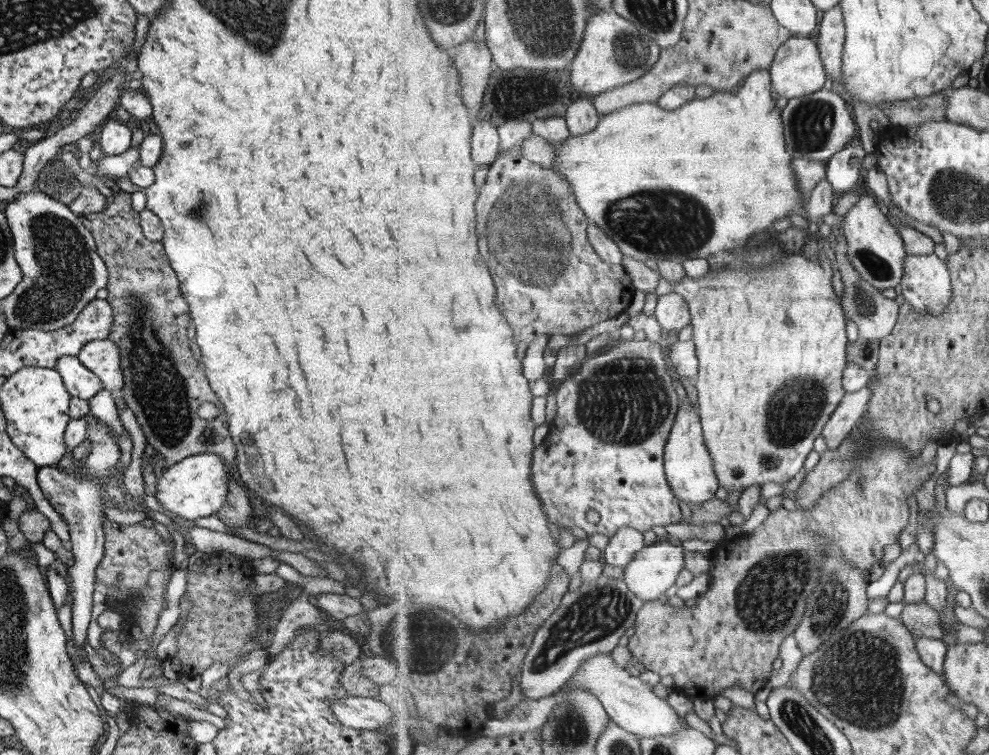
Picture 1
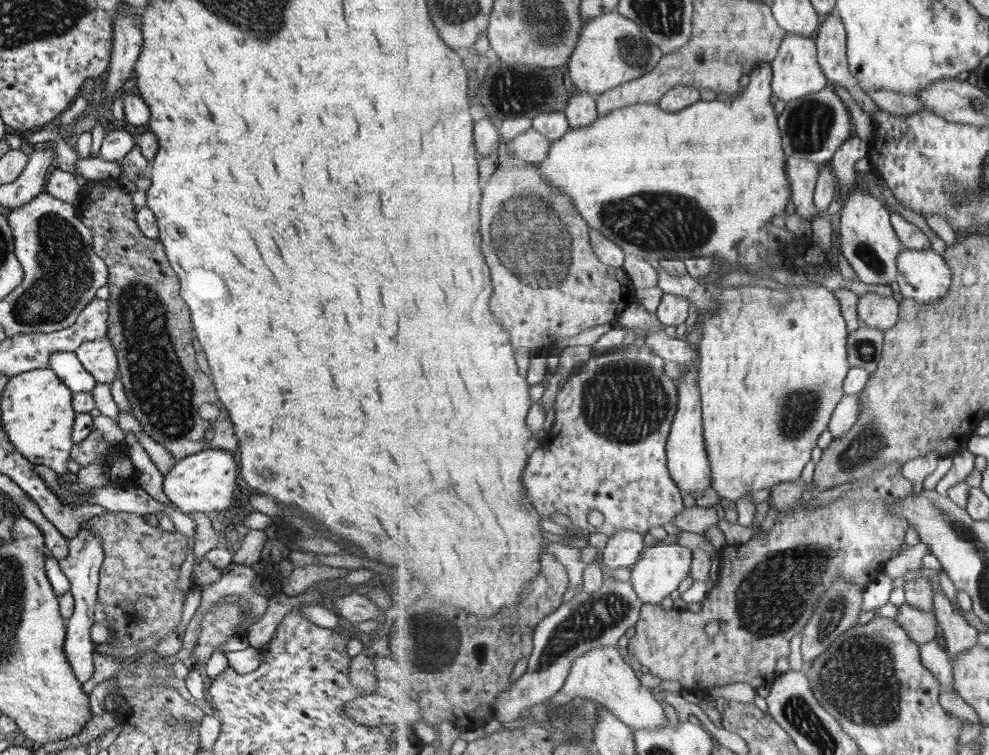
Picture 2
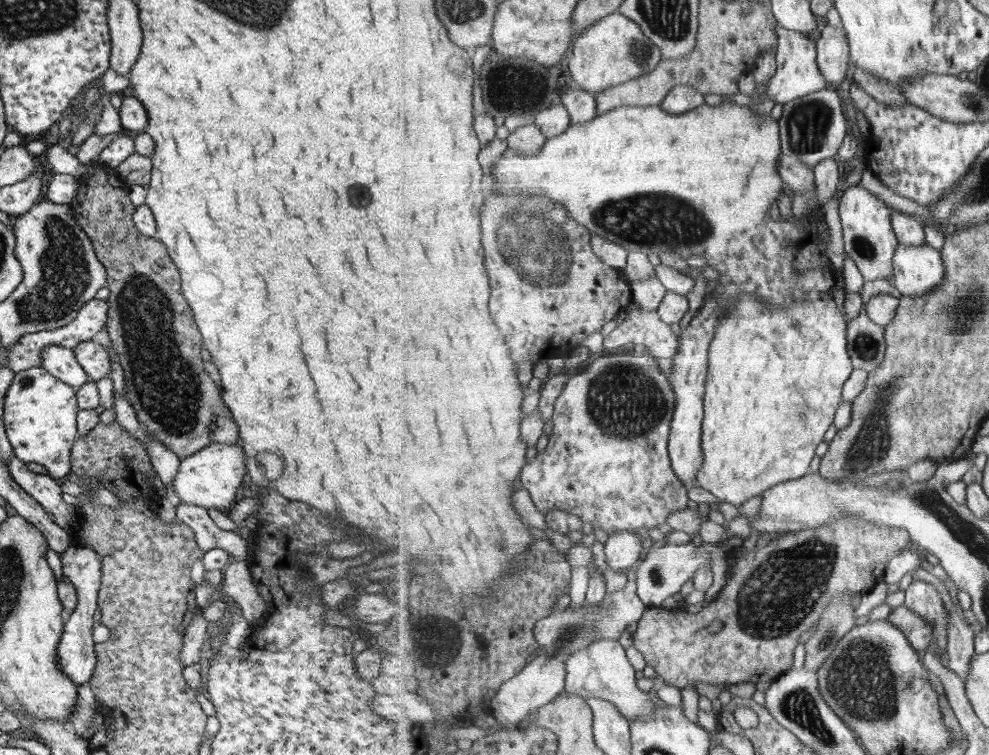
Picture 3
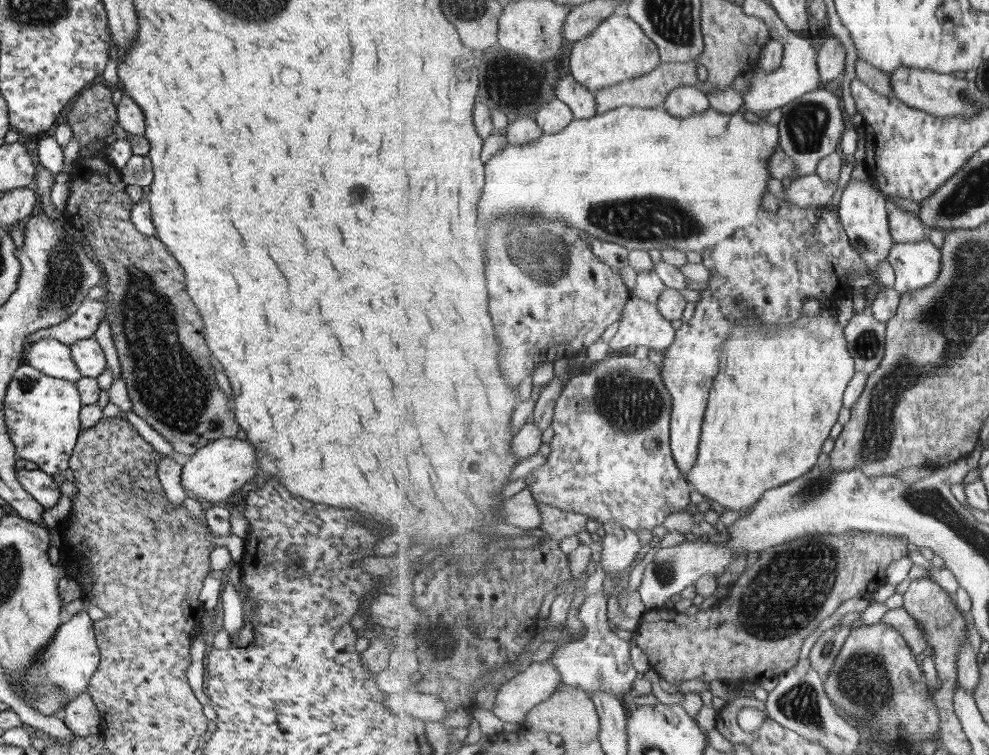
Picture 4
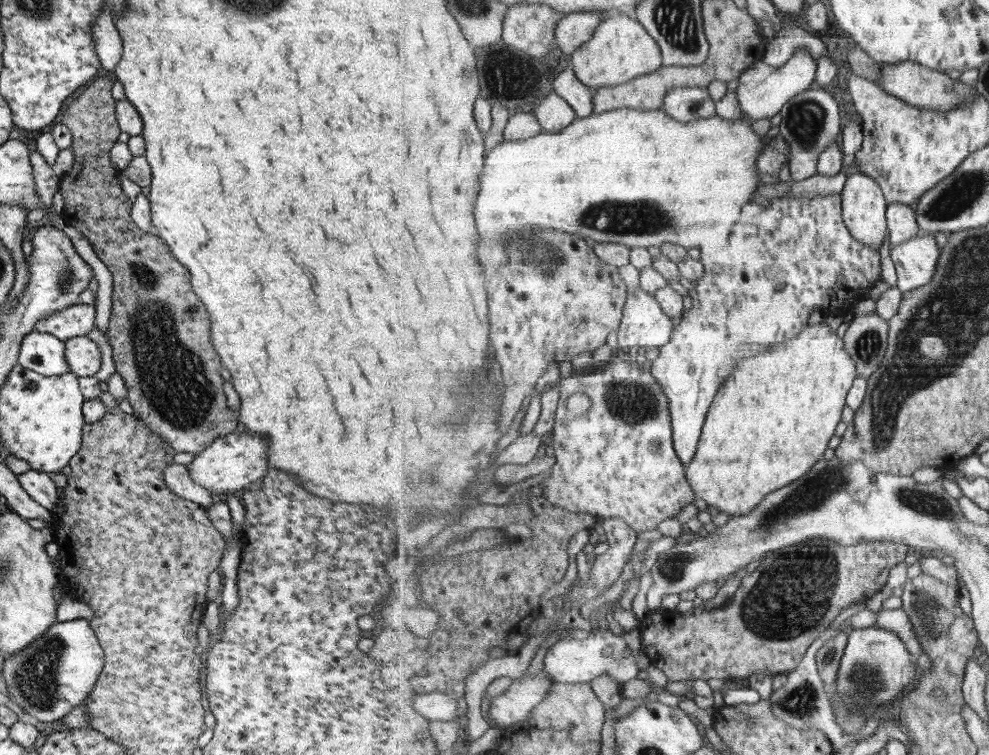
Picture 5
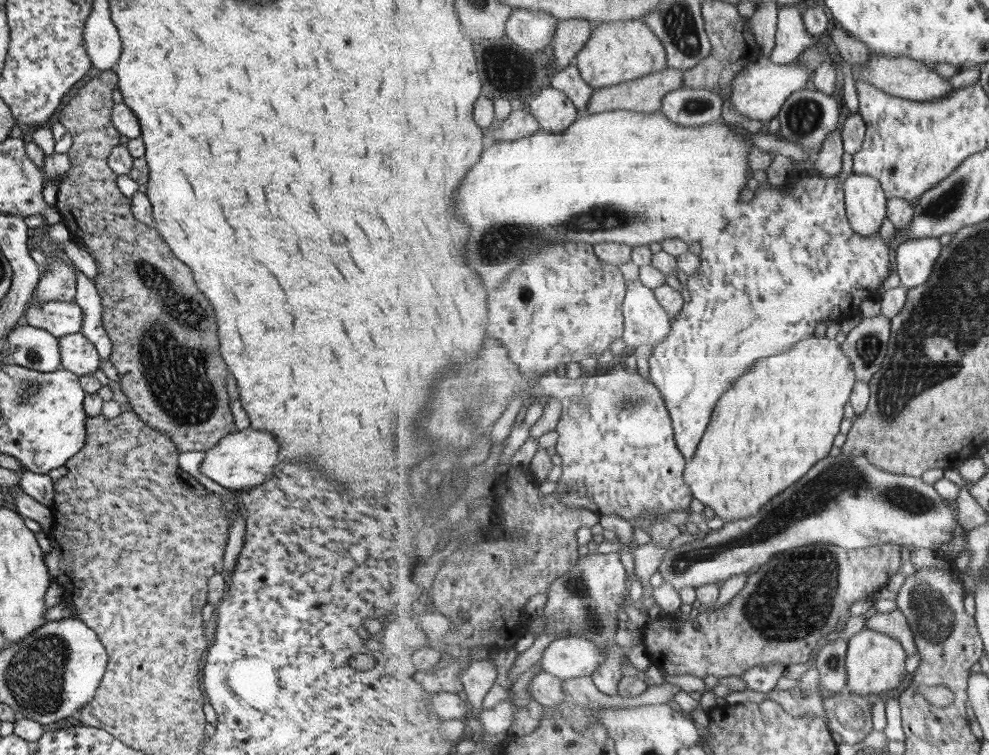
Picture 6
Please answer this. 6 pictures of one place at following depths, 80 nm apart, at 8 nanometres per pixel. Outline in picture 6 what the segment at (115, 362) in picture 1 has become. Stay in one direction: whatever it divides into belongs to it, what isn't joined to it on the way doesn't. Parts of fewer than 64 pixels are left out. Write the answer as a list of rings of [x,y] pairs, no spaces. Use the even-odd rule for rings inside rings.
[[[80,332],[65,334],[58,338],[61,368],[78,377],[93,372],[98,368],[98,354],[93,343]]]

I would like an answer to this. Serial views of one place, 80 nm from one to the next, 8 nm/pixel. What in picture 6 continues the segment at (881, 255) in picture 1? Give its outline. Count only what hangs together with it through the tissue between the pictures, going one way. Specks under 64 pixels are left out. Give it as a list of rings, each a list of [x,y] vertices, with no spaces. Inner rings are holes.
[[[853,172],[842,183],[852,230],[866,237],[879,233],[883,220],[888,218],[889,199],[882,182],[878,178]]]

